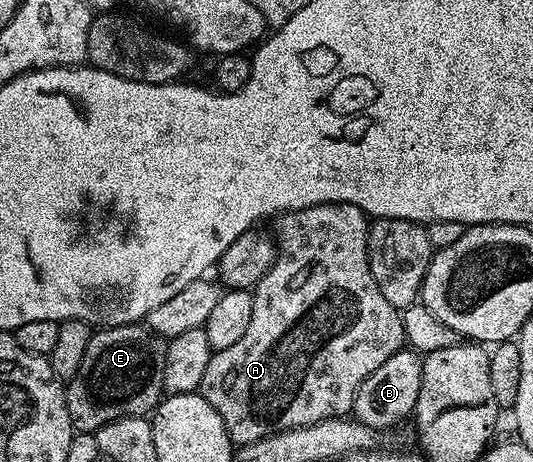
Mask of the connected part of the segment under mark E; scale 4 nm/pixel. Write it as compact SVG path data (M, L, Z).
M140 323L113 325L93 332L86 347L86 355L82 355L82 367L78 367L78 375L74 375L66 385L68 414L72 420L73 430L95 433L114 419L148 417L160 404L164 393L164 364L167 350L165 338L157 337L151 329Z

